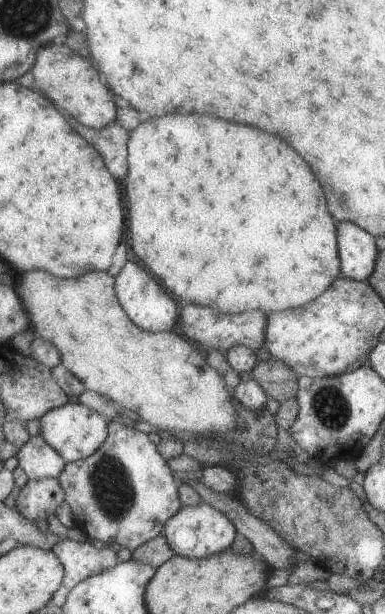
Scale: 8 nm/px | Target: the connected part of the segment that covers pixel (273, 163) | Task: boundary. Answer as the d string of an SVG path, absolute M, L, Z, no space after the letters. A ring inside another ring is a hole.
M165 114L165 116L151 117L146 122L141 123L133 131L130 132L130 139L128 140L128 173L125 176L127 178L127 202L129 202L129 230L131 230L131 240L133 250L137 255L137 258L149 268L151 274L155 274L159 280L163 280L166 290L177 300L187 300L188 303L201 305L204 307L212 308L214 311L220 313L244 313L245 311L263 311L268 313L271 311L284 311L291 310L297 307L302 307L307 302L315 300L320 294L323 294L331 283L339 276L340 272L340 258L338 253L338 240L337 240L337 221L331 216L329 208L327 208L327 200L325 200L325 194L323 194L323 188L321 184L317 182L315 174L311 172L309 164L285 142L281 140L279 136L275 134L269 134L269 132L261 132L257 128L251 128L251 126L241 126L241 124L231 124L231 122L225 122L225 120L219 120L219 118L213 118L213 116L199 116L199 114Z

